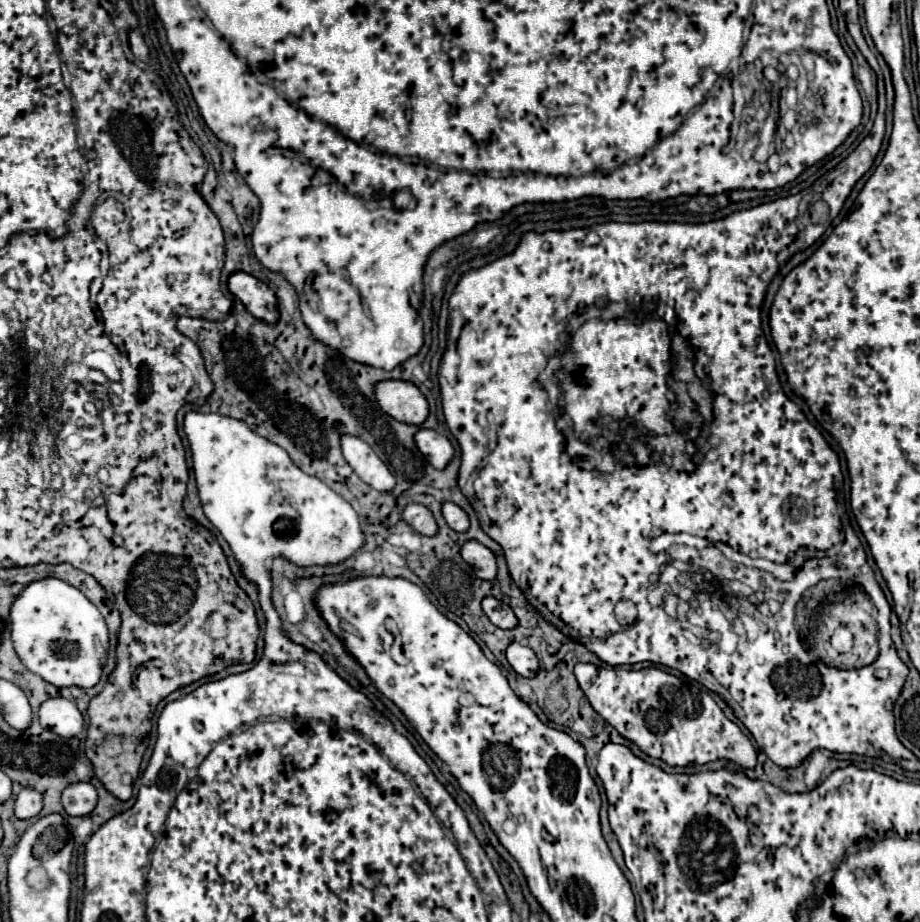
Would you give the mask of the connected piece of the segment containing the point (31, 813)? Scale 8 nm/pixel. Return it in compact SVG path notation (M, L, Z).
M24 787L14 801L14 815L18 819L30 819L36 817L40 809L42 809L42 795L38 791Z

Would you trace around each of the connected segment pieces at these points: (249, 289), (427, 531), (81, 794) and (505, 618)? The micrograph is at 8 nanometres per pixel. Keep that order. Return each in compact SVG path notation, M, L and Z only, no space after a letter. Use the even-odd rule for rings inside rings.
M236 271L228 279L228 289L230 289L232 295L236 295L244 303L244 307L256 319L266 321L266 323L276 323L278 321L276 295L260 279L252 277L244 271Z
M410 503L410 505L402 511L402 519L404 519L412 529L416 529L416 531L422 533L422 535L436 535L436 531L438 531L436 521L434 521L430 509L426 509L424 505Z
M74 783L62 791L62 805L68 815L82 817L96 807L96 789L90 783Z
M484 597L482 599L482 609L484 609L486 617L500 629L512 629L518 623L512 609L506 603L502 603L494 597Z

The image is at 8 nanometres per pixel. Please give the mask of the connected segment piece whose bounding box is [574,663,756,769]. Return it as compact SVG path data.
M578 663L574 675L592 709L624 739L636 743L646 755L660 759L670 767L706 765L718 759L732 761L744 769L756 767L754 745L704 689L696 687L694 697L688 681L656 667L632 671L624 667Z

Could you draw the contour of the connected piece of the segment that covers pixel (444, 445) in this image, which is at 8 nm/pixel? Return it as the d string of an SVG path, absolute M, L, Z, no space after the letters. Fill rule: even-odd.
M420 429L416 433L416 447L436 469L444 469L454 455L452 443L432 429Z

